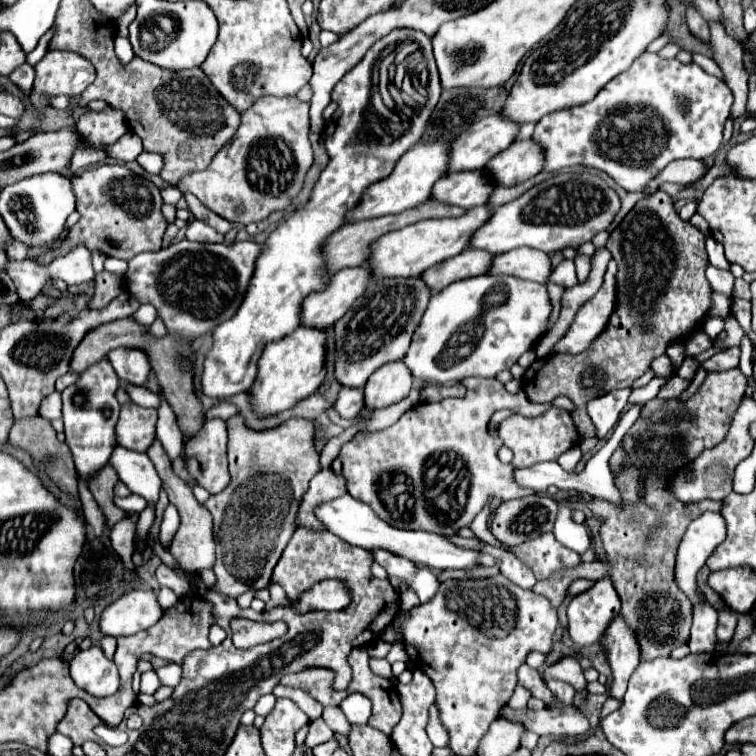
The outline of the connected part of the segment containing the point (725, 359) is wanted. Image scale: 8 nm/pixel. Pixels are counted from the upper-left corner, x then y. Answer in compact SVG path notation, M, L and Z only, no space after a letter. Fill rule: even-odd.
M730 347L730 349L714 355L706 363L702 363L702 367L706 371L728 371L728 369L736 369L738 363L740 363L740 351L738 351L738 347Z

